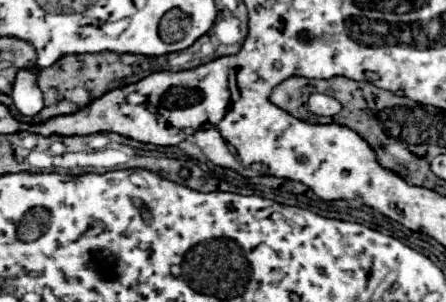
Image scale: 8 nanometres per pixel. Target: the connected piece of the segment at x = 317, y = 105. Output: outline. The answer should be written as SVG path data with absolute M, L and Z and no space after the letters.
M315 93L309 97L309 111L321 117L333 117L341 111L341 103L337 103L337 99L323 95L323 93Z

